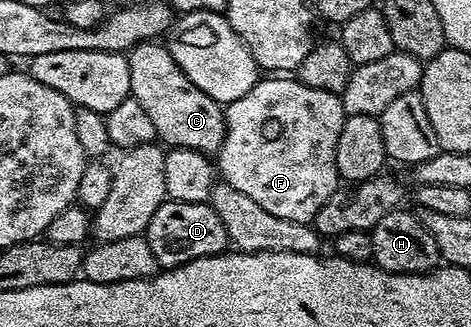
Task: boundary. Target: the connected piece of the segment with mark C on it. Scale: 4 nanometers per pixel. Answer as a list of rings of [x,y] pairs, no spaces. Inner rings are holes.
[[[161,41],[136,43],[126,54],[126,59],[130,97],[144,107],[144,112],[152,119],[155,135],[170,148],[179,146],[207,156],[217,155],[226,135],[223,103],[200,92],[200,88],[196,88],[196,84],[184,76],[180,64],[172,60],[172,52]]]

